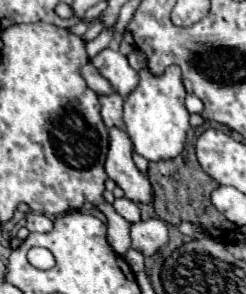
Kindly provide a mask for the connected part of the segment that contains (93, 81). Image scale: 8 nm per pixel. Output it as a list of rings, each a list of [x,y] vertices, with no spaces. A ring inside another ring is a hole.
[[[88,62],[86,66],[82,66],[82,76],[86,80],[86,84],[100,96],[108,96],[114,94],[112,92],[112,84],[108,84],[108,80],[104,80],[104,76],[100,76],[100,72],[96,72],[96,68],[92,68],[92,64]]]

